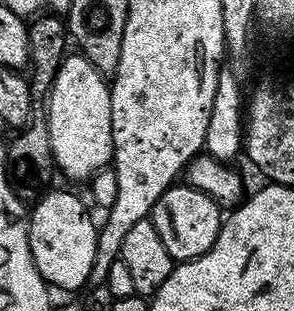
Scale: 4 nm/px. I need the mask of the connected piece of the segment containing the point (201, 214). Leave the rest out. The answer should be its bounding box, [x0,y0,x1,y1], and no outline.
[151,183,223,263]

